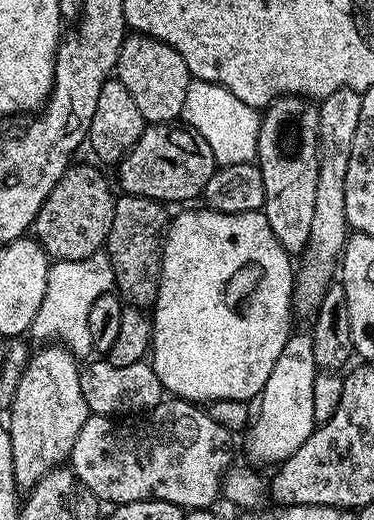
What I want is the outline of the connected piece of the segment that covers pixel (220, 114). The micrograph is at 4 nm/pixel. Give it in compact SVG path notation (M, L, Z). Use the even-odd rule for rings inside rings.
M192 80L185 91L185 107L182 120L192 129L196 129L209 143L209 151L213 151L216 166L251 163L256 160L259 151L260 110L249 103L241 103L233 91L224 85L212 81Z

